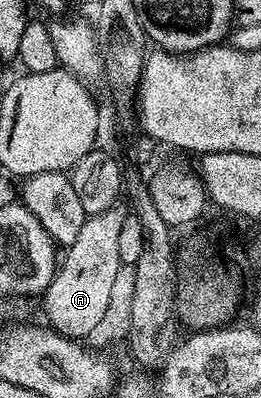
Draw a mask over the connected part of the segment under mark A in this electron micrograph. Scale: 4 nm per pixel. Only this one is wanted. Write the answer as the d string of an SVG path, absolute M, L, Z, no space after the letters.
M117 203L101 213L93 213L82 223L82 231L74 238L74 243L63 250L56 274L52 277L47 289L42 294L44 300L44 317L51 328L64 337L73 339L88 339L92 332L99 330L103 324L106 309L111 306L111 296L118 288L116 281L122 272L120 256L118 255L118 238L122 223L130 216L127 208Z

